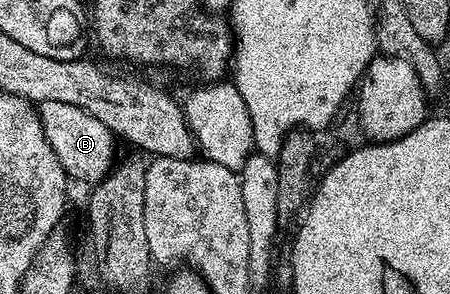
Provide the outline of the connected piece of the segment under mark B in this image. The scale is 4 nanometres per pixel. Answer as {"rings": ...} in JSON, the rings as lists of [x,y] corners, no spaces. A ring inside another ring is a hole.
{"rings":[[[51,100],[40,103],[39,117],[45,138],[70,179],[78,178],[81,182],[96,184],[109,175],[115,165],[115,136],[100,120],[91,116],[91,112],[75,108],[75,104],[59,104],[59,100]]]}

